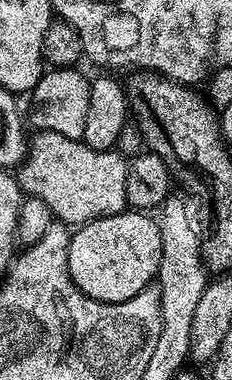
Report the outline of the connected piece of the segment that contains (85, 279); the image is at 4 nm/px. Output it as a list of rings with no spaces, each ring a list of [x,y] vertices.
[[[132,209],[80,224],[69,236],[67,265],[74,285],[87,297],[122,303],[156,280],[161,264],[161,228],[156,218]]]

